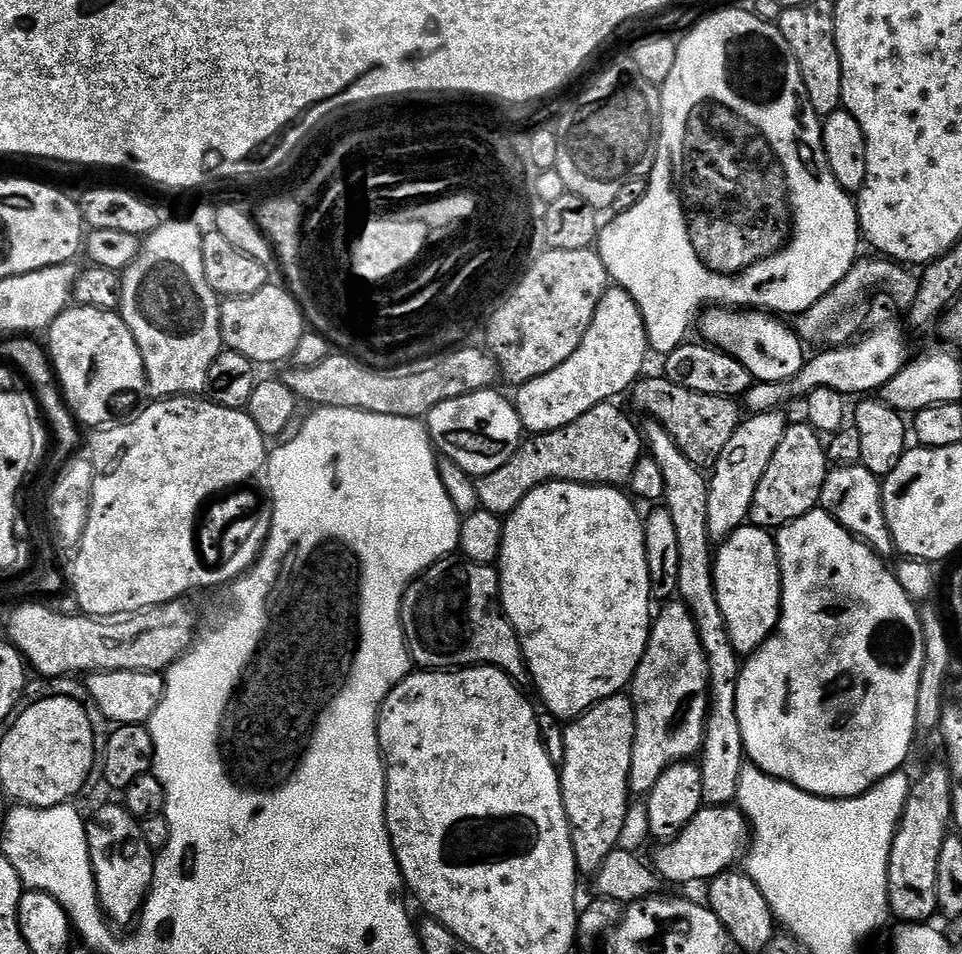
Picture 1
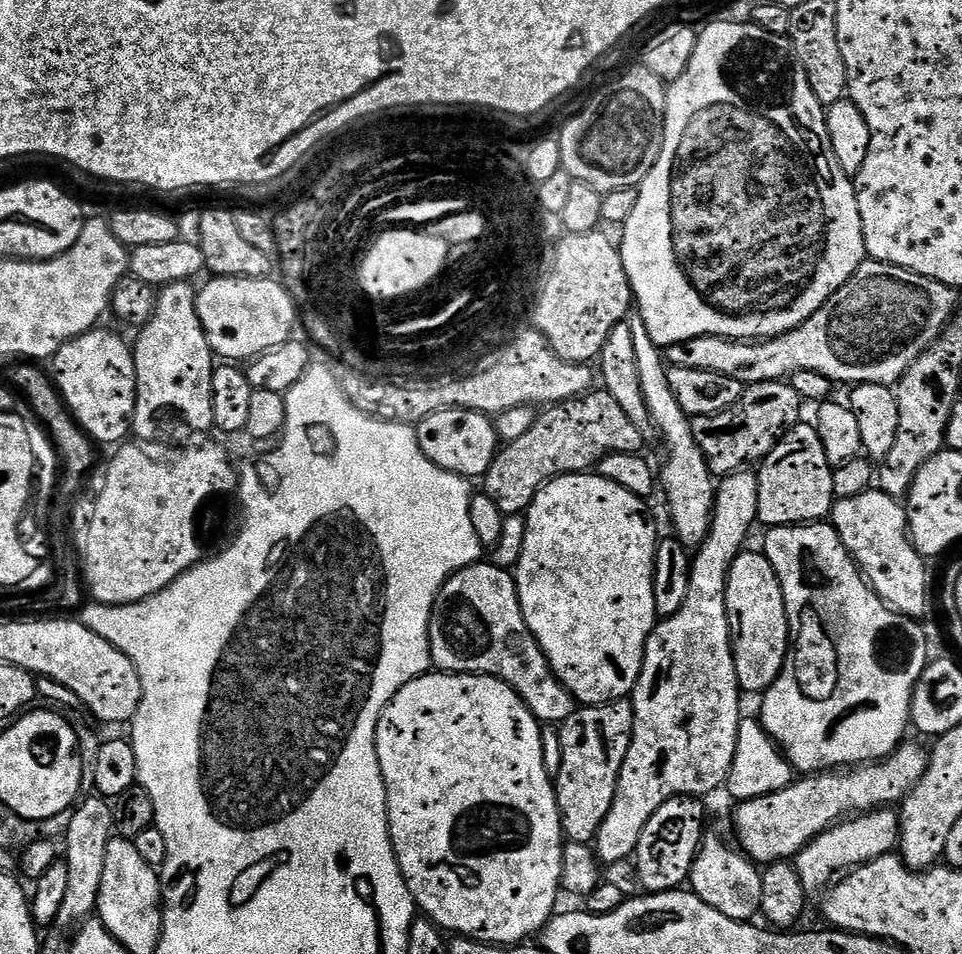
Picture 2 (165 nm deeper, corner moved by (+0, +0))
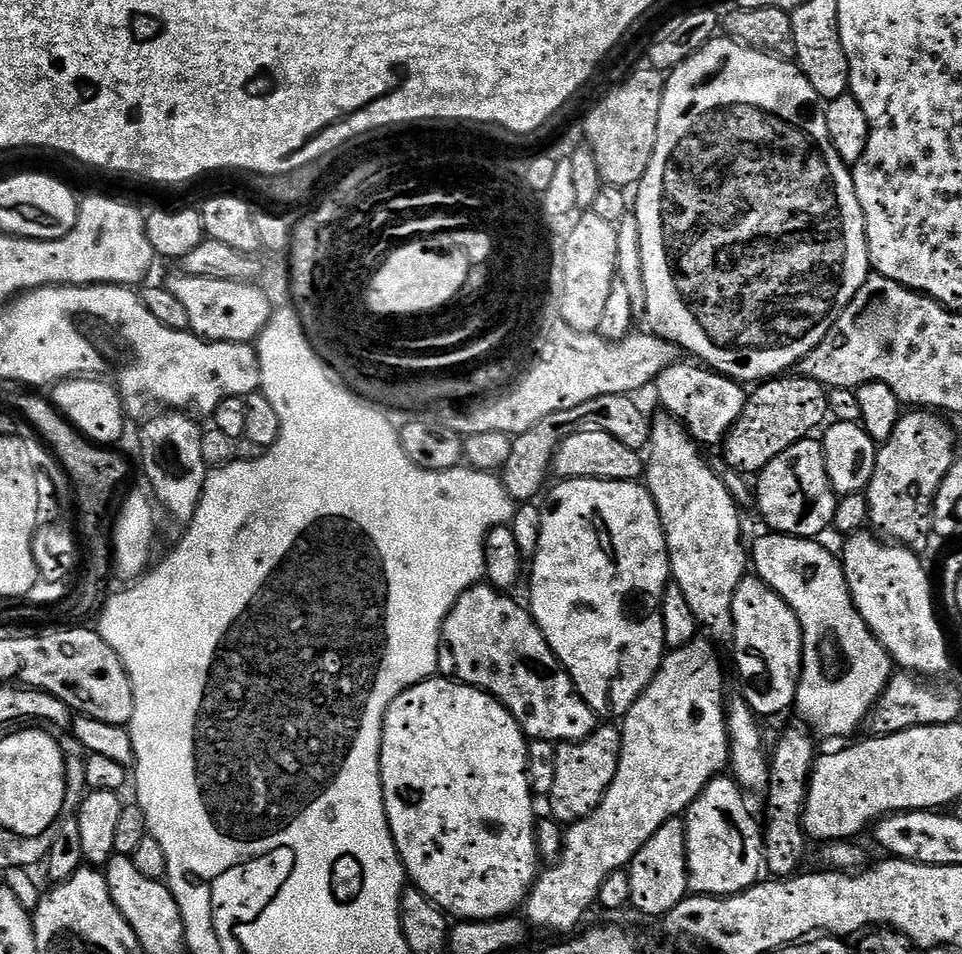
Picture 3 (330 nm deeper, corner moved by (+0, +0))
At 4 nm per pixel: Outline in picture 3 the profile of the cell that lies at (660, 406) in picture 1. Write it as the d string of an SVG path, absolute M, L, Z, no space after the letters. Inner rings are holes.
M785 374L779 378L757 383L753 388L756 389L751 389L748 392L746 406L742 410L738 422L734 422L734 426L729 430L727 436L724 437L722 445L724 460L728 463L727 467L731 471L741 474L749 474L748 472L752 472L751 474L760 473L767 464L774 462L774 458L778 458L778 454L782 454L782 450L794 446L794 442L809 439L815 433L812 431L816 427L819 429L825 423L824 416L827 417L829 415L829 389L805 376Z

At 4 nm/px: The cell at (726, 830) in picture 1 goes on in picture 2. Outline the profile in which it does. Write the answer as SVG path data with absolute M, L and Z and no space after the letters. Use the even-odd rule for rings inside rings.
M901 743L891 756L879 762L852 766L847 770L829 770L819 774L808 774L777 792L739 801L735 805L736 813L732 816L732 824L736 827L737 841L735 840L735 843L739 851L743 852L753 865L760 864L756 866L788 862L799 856L800 851L810 841L833 828L835 824L841 823L845 818L899 805L912 787L920 781L922 774L926 774L928 765L928 752L920 749L916 744L908 743Z

